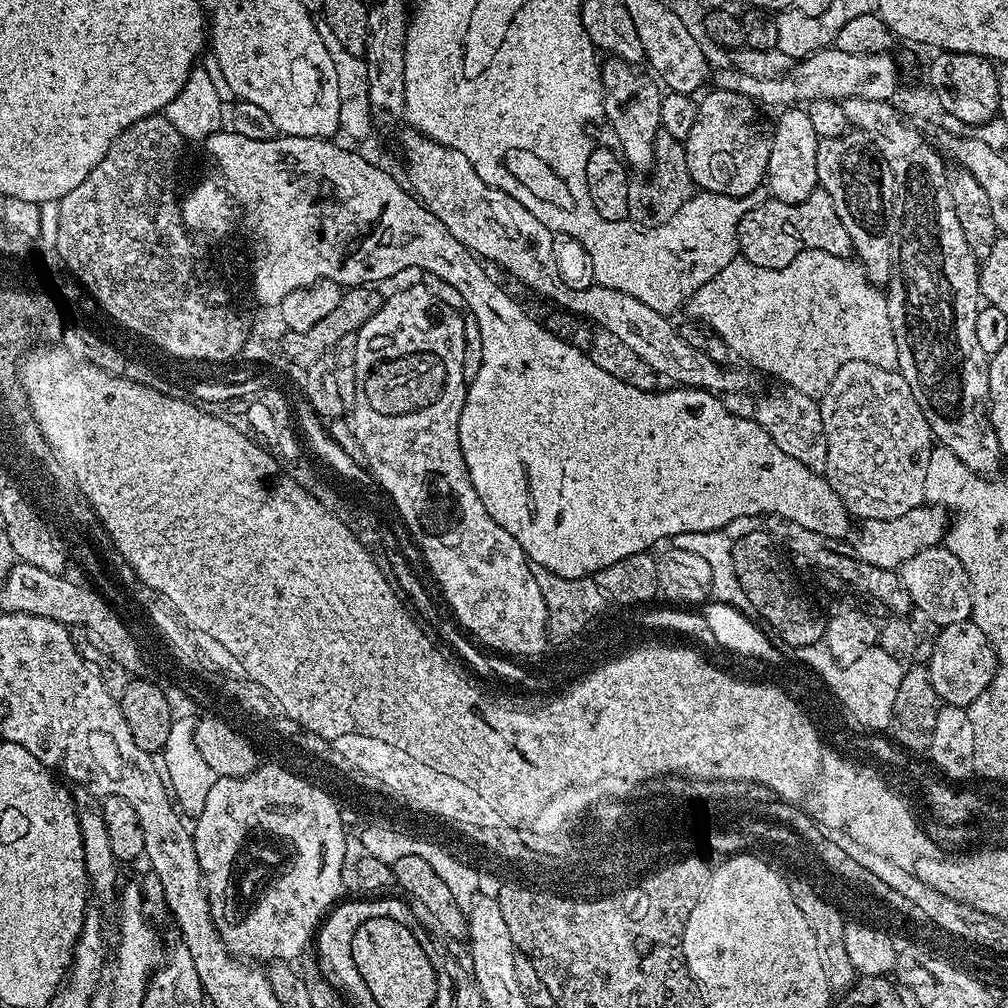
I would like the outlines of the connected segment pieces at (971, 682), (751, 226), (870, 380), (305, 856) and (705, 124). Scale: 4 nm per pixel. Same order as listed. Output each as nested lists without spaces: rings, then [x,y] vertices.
[[[970,618],[957,624],[943,625],[939,632],[940,637],[932,648],[932,657],[926,660],[928,677],[944,704],[967,708],[974,702],[974,698],[978,698],[978,694],[982,694],[982,690],[986,690],[986,686],[990,686],[994,678],[994,646],[990,646],[986,634],[982,634],[982,630],[978,630]]]
[[[819,186],[810,194],[810,198],[797,204],[787,204],[769,198],[756,209],[750,210],[738,222],[736,242],[739,255],[754,262],[754,266],[781,268],[786,266],[790,259],[788,236],[792,240],[797,240],[805,249],[822,250],[835,256],[853,255],[850,234],[846,234],[846,226],[842,226],[842,218],[838,218],[838,210],[834,210],[830,194],[826,194],[826,190]]]
[[[846,362],[846,366],[842,366],[842,370],[838,370],[838,374],[834,374],[834,382],[830,382],[826,394],[819,397],[818,403],[822,414],[824,441],[826,442],[826,466],[823,475],[826,477],[828,485],[836,489],[836,493],[840,495],[842,502],[853,517],[860,516],[861,521],[902,518],[902,514],[906,514],[906,510],[914,510],[925,503],[926,462],[930,462],[934,437],[926,422],[926,414],[922,414],[918,402],[914,402],[914,390],[910,390],[910,386],[906,386],[906,378],[902,378],[902,374],[897,369],[874,366],[870,362]]]
[[[269,763],[256,767],[249,776],[242,778],[219,777],[214,786],[210,786],[210,794],[206,794],[206,806],[202,806],[202,814],[195,817],[191,834],[194,850],[198,854],[198,866],[204,872],[204,885],[208,891],[214,926],[233,956],[248,962],[292,962],[307,944],[313,943],[326,913],[341,899],[340,891],[344,888],[344,855],[348,852],[348,840],[344,837],[344,820],[340,817],[340,809],[339,803],[329,803],[326,796],[313,791],[308,784],[285,775],[284,769]]]
[[[713,89],[698,102],[693,129],[687,135],[687,169],[693,185],[701,191],[728,197],[750,195],[763,185],[768,173],[771,133],[758,120],[755,101],[734,91]]]

